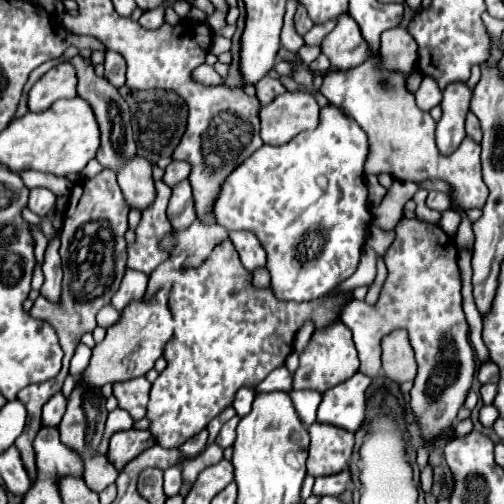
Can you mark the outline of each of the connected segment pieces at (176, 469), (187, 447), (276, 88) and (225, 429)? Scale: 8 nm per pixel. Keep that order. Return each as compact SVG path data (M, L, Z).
M172 466L164 472L164 494L174 496L182 488L182 470L180 466Z
M202 430L202 432L198 432L196 436L192 436L184 446L180 446L180 450L182 450L186 456L198 456L198 454L204 450L206 440L208 440L208 430Z
M264 76L254 88L256 88L256 98L260 100L260 104L270 104L276 96L286 92L286 88L280 84L280 80L274 80L270 76Z
M234 416L230 422L226 422L222 426L222 430L220 430L218 438L216 438L216 444L220 448L230 448L232 446L232 442L236 438L236 426L238 426L238 422L240 422L240 416Z

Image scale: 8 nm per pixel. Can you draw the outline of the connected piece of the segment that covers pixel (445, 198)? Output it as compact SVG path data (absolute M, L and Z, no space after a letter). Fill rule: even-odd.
M430 192L428 194L428 200L426 204L438 212L444 212L450 208L450 196L448 194L442 194L442 192Z

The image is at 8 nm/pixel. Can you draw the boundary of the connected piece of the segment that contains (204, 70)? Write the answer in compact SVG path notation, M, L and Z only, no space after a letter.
M202 64L202 66L198 66L196 70L194 70L194 80L196 82L200 82L200 84L206 84L206 86L214 86L214 84L220 84L222 82L222 76L212 68L212 66L208 66L208 64Z

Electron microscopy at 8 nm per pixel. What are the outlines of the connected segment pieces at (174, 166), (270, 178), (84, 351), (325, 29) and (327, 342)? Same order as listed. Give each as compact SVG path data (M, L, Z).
M170 162L170 164L166 166L166 170L164 170L164 178L162 178L162 180L172 188L172 186L176 186L178 182L186 180L188 174L190 174L190 164L188 164L188 162Z
M328 104L320 110L320 124L314 132L302 132L296 138L292 138L288 144L282 144L282 146L264 144L250 158L246 158L222 184L220 196L214 204L216 224L224 226L226 230L250 230L258 236L258 240L262 242L262 246L268 254L266 268L272 274L272 290L274 290L276 298L294 300L294 302L308 302L308 300L314 300L314 298L334 290L340 282L344 282L346 278L350 278L356 272L356 266L358 266L360 254L362 254L362 246L366 242L366 230L368 230L370 220L372 220L372 214L368 210L368 188L366 188L366 182L364 182L366 158L368 158L368 136L364 134L364 130L360 130L360 126L356 126L356 122L352 122L352 118L344 116L342 110L336 110L336 106Z
M78 344L76 354L74 354L72 362L70 362L70 374L72 374L74 378L78 378L78 376L86 370L86 366L88 366L88 362L90 362L90 356L92 356L92 350L90 350L86 344Z
M332 18L330 22L322 22L318 26L314 26L306 36L304 36L304 42L306 44L322 44L322 40L336 28L338 24L338 18Z
M336 322L316 334L312 334L312 340L308 348L300 354L300 366L294 374L294 390L316 390L326 392L328 388L344 382L352 374L358 372L358 354L352 342L352 332L342 324Z

